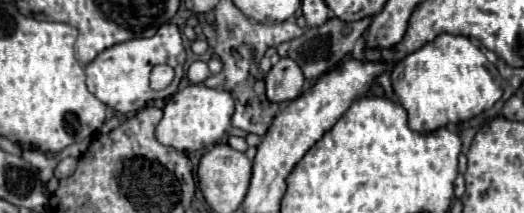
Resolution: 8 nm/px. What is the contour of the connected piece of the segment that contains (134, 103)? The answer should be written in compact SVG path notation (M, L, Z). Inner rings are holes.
M166 24L166 26L160 26L154 38L136 38L130 42L116 44L104 50L102 54L98 54L96 60L86 66L86 76L88 76L86 84L88 84L88 90L106 106L118 112L138 112L146 106L148 100L168 98L178 90L178 84L184 76L184 60L186 60L186 52L184 52L180 30L174 24ZM156 64L168 64L176 70L176 78L172 80L172 84L160 92L150 90L150 70Z

